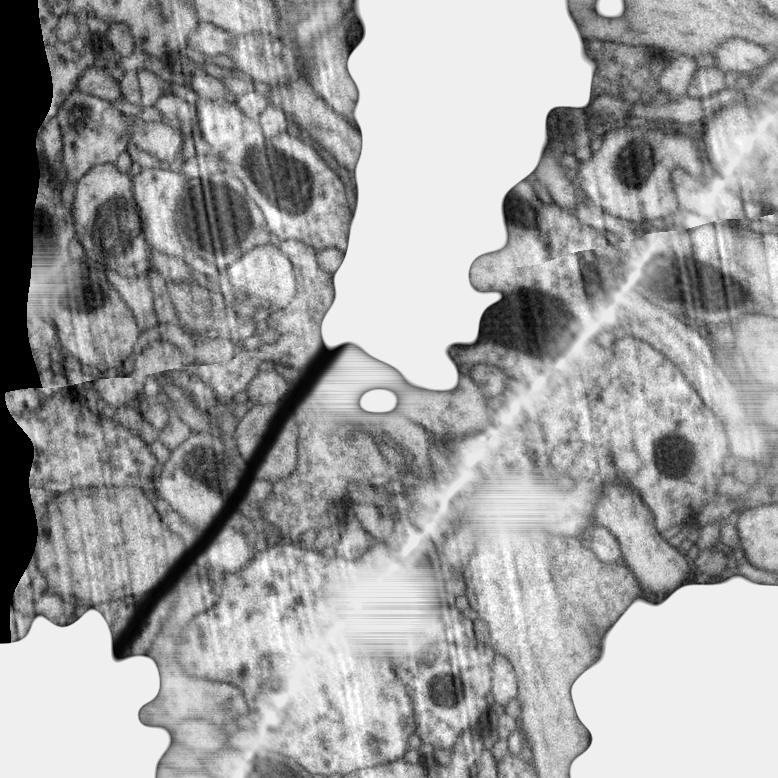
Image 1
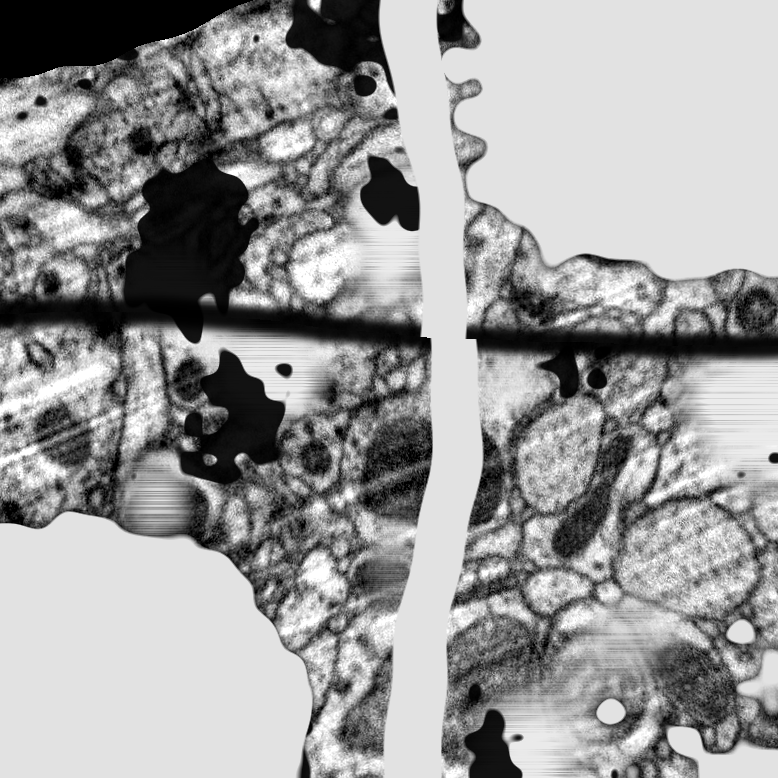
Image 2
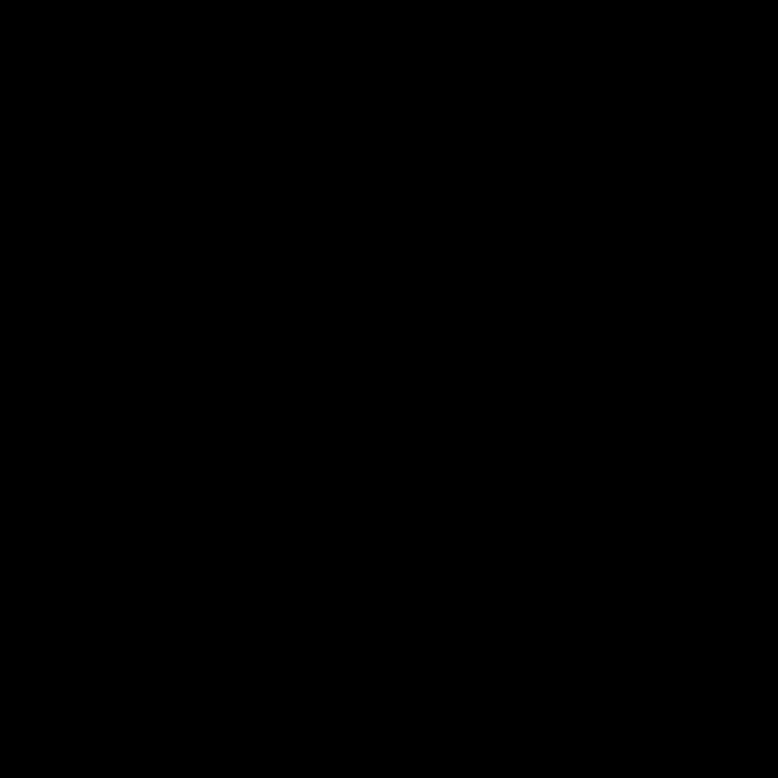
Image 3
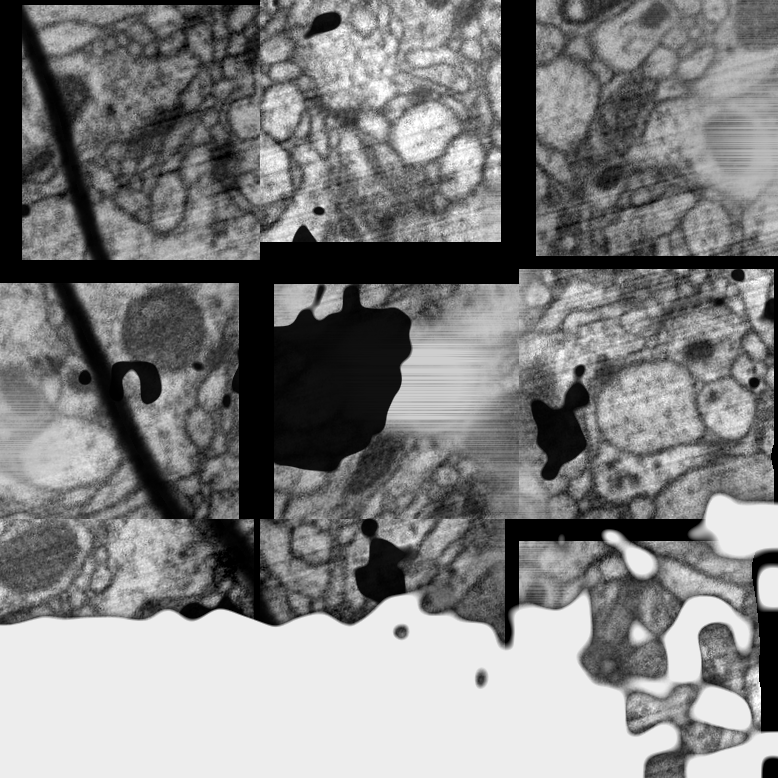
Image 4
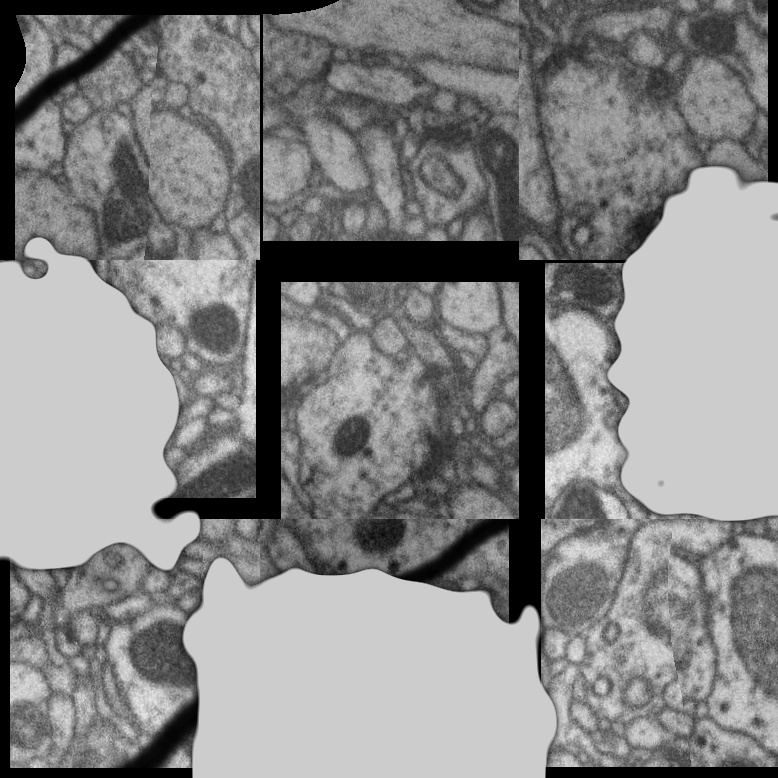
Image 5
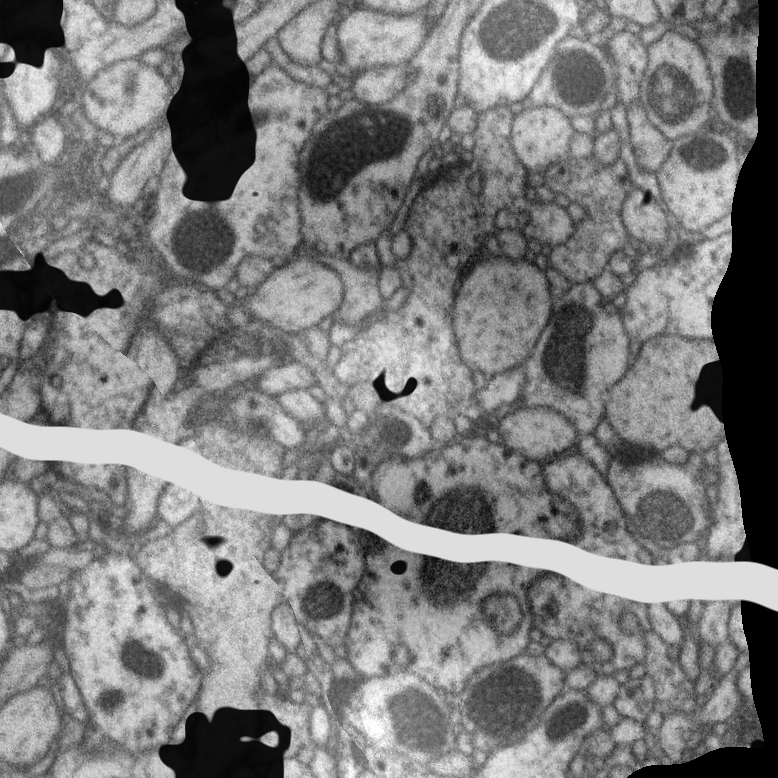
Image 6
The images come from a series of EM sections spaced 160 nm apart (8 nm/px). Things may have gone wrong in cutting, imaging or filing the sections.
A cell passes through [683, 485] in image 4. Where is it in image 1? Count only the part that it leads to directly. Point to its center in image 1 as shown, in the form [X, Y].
[96, 546]

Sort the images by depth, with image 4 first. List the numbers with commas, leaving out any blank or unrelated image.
4, 2, 5, 6, 1

